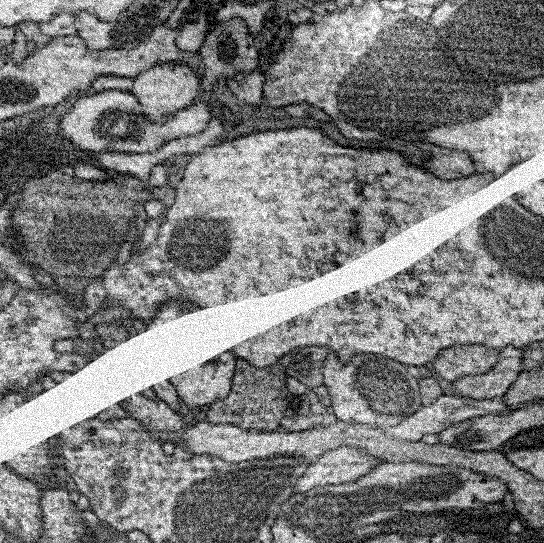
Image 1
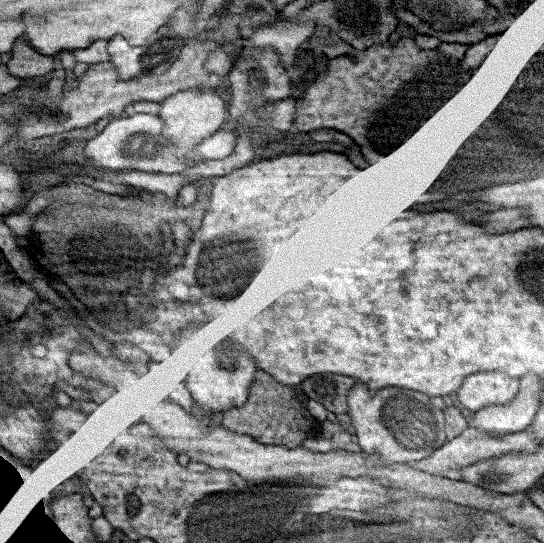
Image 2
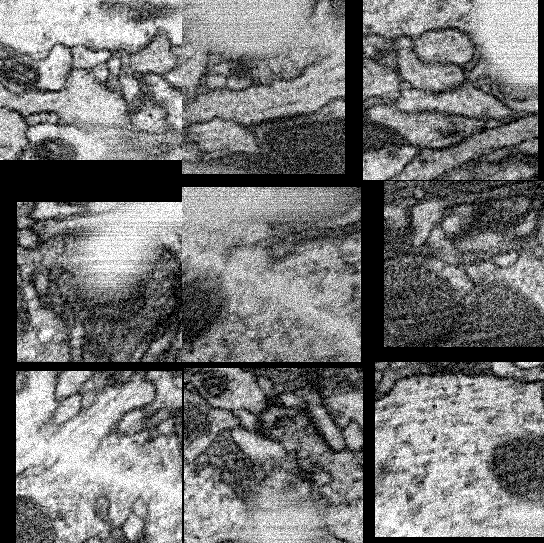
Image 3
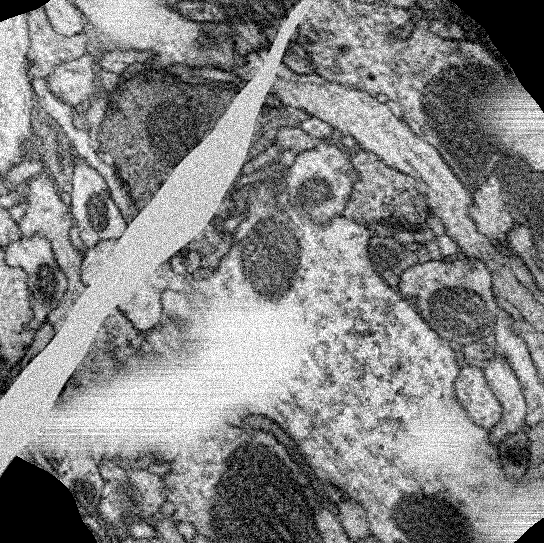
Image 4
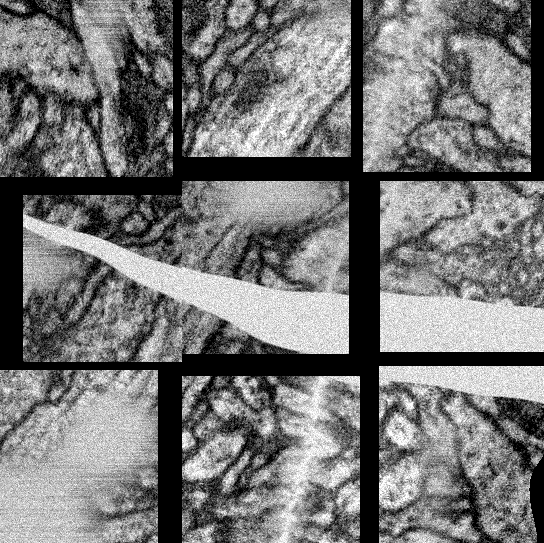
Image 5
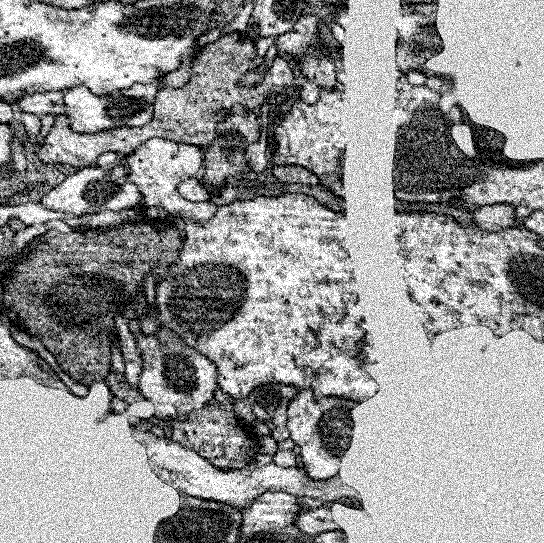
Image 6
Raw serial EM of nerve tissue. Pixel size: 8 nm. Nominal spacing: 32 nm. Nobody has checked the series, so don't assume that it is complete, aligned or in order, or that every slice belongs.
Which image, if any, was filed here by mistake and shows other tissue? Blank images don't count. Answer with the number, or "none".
5

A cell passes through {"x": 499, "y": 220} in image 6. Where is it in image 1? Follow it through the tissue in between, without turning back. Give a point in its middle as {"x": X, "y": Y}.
{"x": 446, "y": 168}

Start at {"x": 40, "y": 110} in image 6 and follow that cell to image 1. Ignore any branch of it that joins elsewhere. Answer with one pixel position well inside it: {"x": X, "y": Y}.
{"x": 60, "y": 27}

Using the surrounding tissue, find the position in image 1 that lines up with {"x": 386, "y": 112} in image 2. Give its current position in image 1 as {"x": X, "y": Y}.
{"x": 357, "y": 82}

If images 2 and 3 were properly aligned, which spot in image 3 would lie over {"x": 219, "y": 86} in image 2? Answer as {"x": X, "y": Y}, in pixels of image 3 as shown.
{"x": 324, "y": 497}

